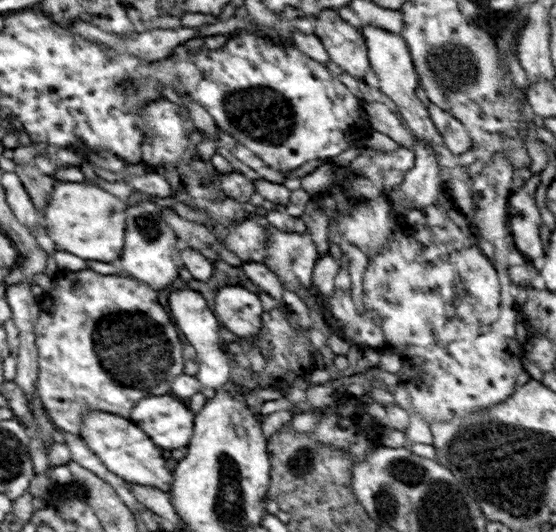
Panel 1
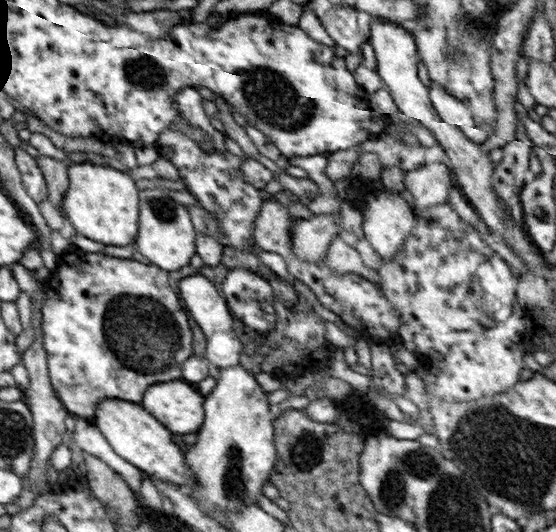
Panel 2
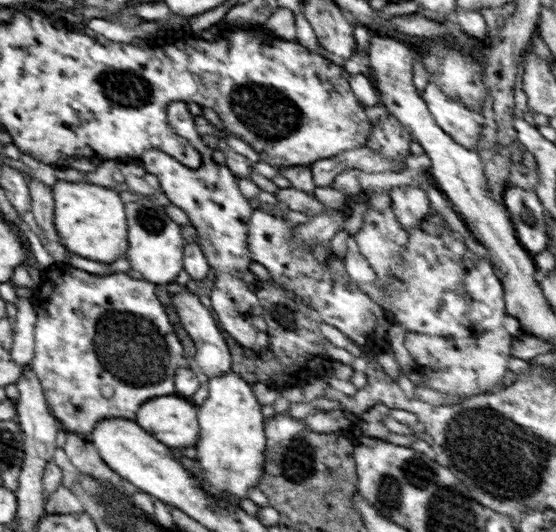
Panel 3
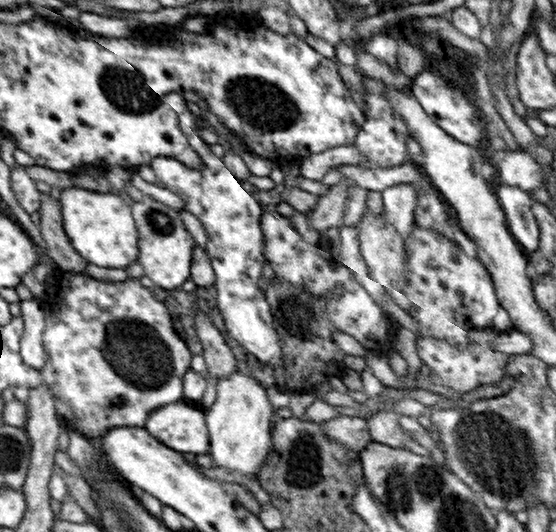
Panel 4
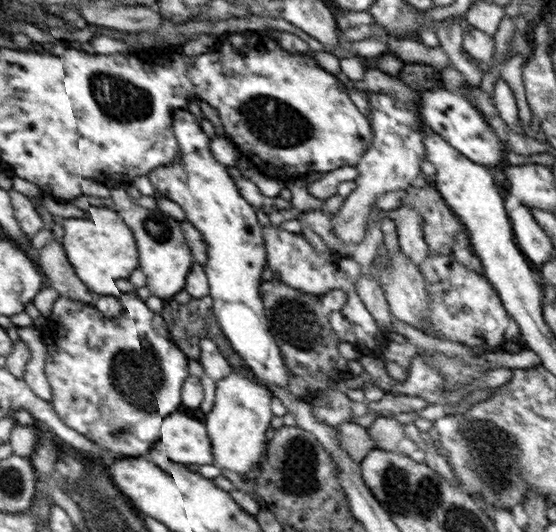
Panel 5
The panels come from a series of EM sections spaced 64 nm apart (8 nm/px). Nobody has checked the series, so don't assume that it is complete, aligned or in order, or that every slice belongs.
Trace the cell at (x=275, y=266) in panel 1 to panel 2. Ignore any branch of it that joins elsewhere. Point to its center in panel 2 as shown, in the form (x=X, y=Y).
(x=311, y=238)

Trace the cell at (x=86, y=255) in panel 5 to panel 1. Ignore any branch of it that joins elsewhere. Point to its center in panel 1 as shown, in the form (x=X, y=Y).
(x=86, y=221)

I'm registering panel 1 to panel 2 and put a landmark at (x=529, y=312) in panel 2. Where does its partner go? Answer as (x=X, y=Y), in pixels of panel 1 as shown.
(x=518, y=316)

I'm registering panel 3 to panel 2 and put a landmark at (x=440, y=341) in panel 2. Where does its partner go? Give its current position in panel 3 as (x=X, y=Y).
(x=430, y=348)

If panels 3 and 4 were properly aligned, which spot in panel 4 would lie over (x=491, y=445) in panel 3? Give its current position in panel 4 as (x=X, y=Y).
(x=499, y=450)

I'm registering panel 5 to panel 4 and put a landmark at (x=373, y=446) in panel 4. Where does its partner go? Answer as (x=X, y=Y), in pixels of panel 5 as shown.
(x=371, y=453)

